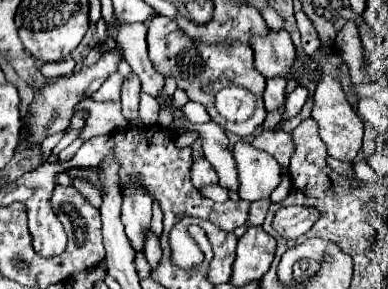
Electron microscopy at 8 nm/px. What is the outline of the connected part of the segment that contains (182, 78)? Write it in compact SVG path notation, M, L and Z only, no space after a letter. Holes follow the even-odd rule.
M154 17L148 23L148 53L150 59L154 63L154 67L158 67L158 71L162 71L162 75L174 75L176 83L180 89L184 89L188 93L188 97L192 101L202 103L212 121L216 121L218 125L222 125L224 129L240 135L240 137L248 137L256 131L256 127L260 127L266 119L266 107L262 101L264 95L264 87L266 87L266 79L262 75L258 75L256 67L254 67L254 53L248 45L242 43L232 43L232 45L202 45L202 43L194 43L180 27L174 19L168 17ZM228 85L240 85L240 87L248 87L256 99L258 99L258 107L256 113L242 123L230 123L224 117L220 117L220 113L214 107L214 95Z

